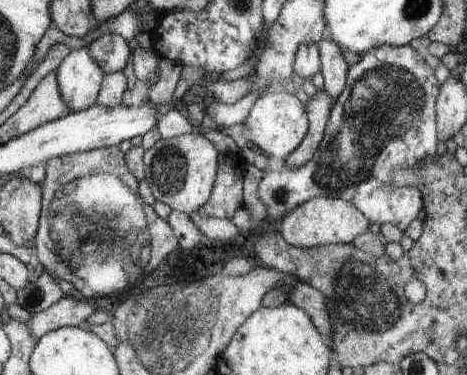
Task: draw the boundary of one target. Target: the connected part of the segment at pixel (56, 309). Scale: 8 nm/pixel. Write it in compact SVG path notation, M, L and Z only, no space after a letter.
M68 296L44 311L32 313L24 325L28 325L32 337L38 341L44 335L64 326L84 326L86 319L97 309L88 301Z

